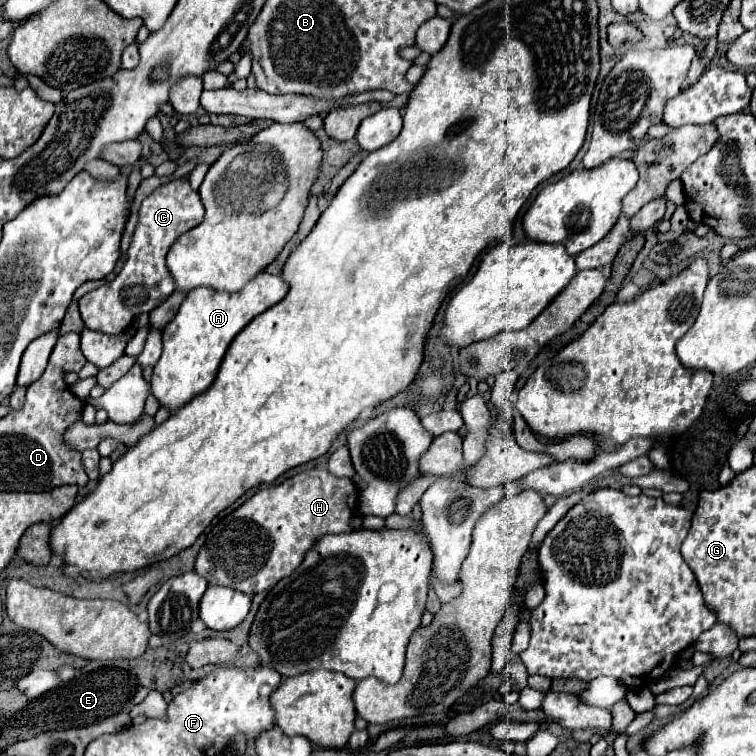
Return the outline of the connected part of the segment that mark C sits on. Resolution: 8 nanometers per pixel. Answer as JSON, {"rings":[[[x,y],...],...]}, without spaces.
{"rings":[[[178,178],[156,188],[140,206],[138,226],[132,236],[130,254],[122,272],[108,284],[84,294],[78,300],[78,308],[84,324],[90,330],[98,330],[110,336],[122,334],[138,312],[138,302],[150,302],[150,312],[160,306],[172,292],[172,274],[166,268],[166,252],[170,244],[184,232],[198,226],[204,218],[204,204],[196,190],[190,188],[188,178]]]}

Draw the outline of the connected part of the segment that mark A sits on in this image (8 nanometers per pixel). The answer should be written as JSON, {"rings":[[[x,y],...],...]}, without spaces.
{"rings":[[[268,272],[258,274],[238,292],[212,292],[212,288],[192,290],[182,302],[178,314],[172,318],[172,322],[168,322],[166,330],[162,330],[164,350],[150,380],[152,394],[160,406],[176,412],[176,408],[182,408],[196,394],[204,392],[214,382],[218,366],[234,336],[258,314],[278,304],[286,292],[288,284],[280,276],[272,276]]]}

